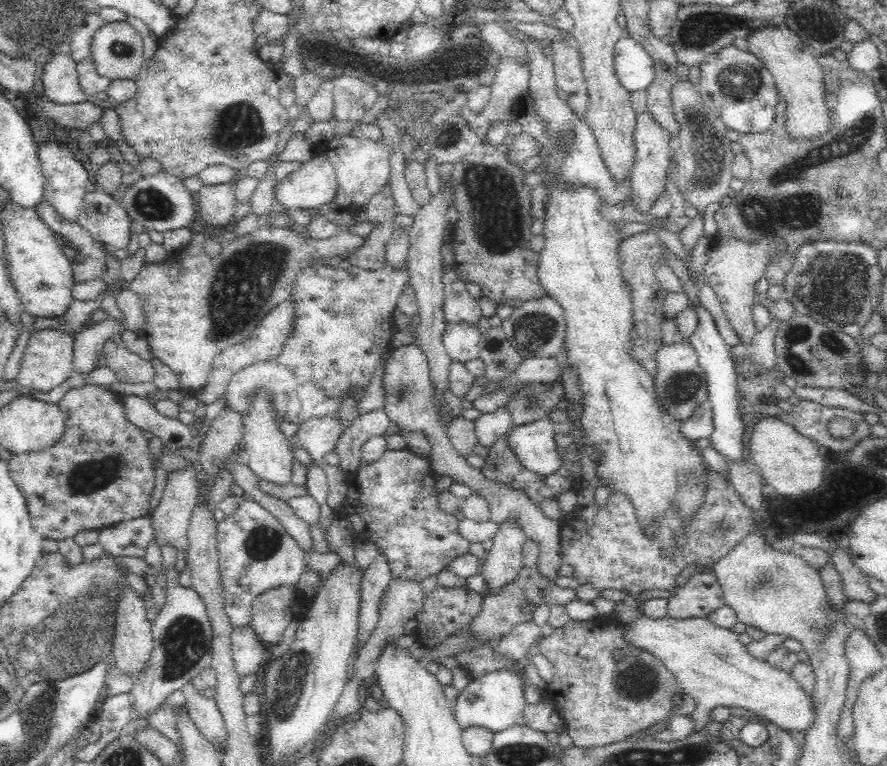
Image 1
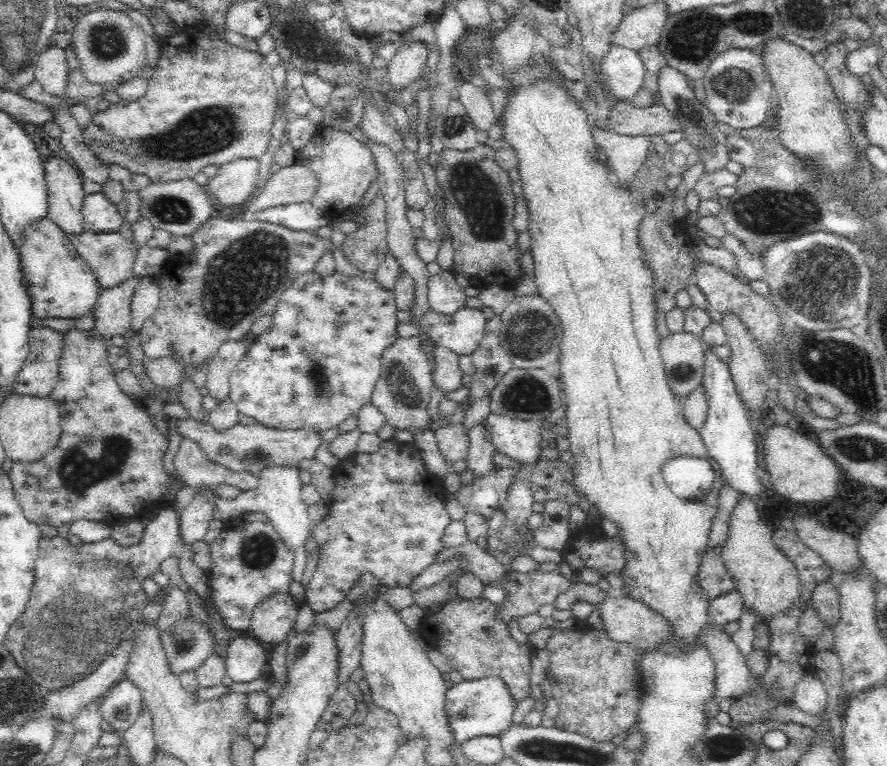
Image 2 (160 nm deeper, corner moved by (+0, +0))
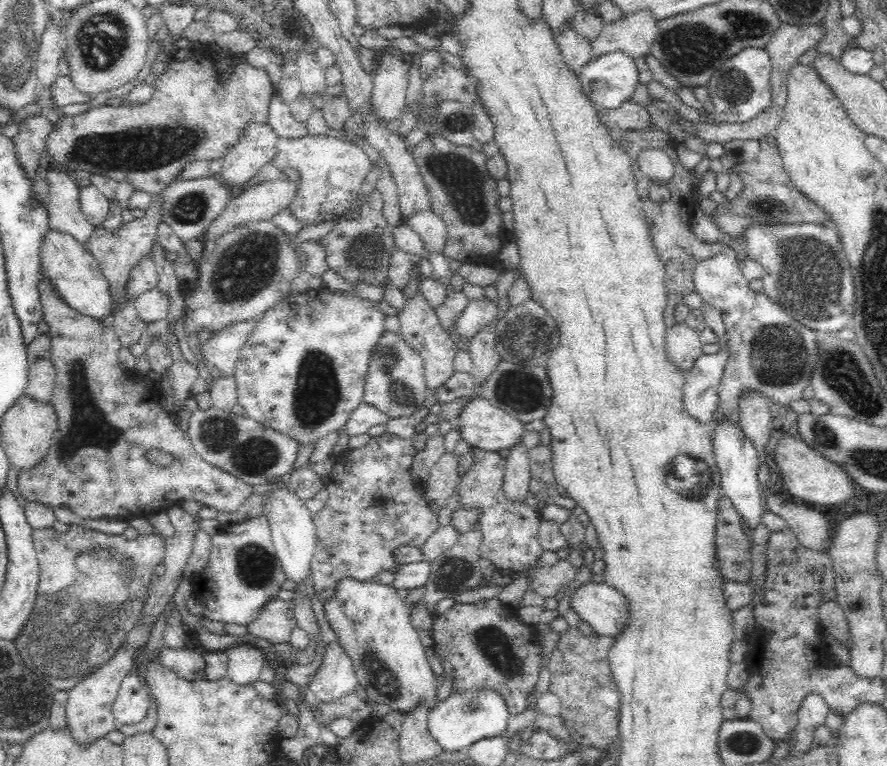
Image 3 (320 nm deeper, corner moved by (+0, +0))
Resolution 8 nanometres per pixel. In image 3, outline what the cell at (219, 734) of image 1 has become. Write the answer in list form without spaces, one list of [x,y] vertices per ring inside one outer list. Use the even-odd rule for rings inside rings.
[[[163,647],[159,657],[163,670],[174,672],[179,678],[189,682],[206,679],[206,652],[200,648]]]

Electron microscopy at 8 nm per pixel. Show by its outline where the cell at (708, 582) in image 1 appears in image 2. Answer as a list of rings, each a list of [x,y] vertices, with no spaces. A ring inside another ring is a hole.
[[[717,545],[706,550],[697,574],[701,589],[712,599],[735,589],[735,580],[725,569],[722,549],[722,545]]]

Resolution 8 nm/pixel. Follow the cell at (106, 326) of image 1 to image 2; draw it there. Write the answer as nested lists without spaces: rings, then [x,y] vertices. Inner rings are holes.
[[[132,276],[122,284],[101,289],[97,298],[97,309],[93,336],[110,339],[114,334],[124,334],[131,328],[131,300],[140,284],[140,278]]]

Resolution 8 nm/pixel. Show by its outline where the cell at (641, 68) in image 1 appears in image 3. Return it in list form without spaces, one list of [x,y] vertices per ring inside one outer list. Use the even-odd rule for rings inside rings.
[[[620,51],[592,58],[580,68],[578,75],[596,110],[618,108],[630,101],[639,82],[634,59]]]

